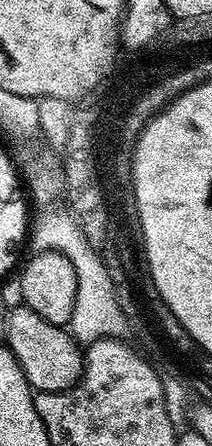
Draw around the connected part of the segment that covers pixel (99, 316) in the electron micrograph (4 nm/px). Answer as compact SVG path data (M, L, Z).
M71 218L52 219L49 223L40 223L35 227L36 224L30 231L33 252L54 251L67 257L70 265L74 265L76 296L72 316L67 324L72 338L81 345L99 339L124 339L126 333L129 334L130 328L118 305L114 281L110 281L110 273L104 260L100 258L100 252L86 241L86 237Z

